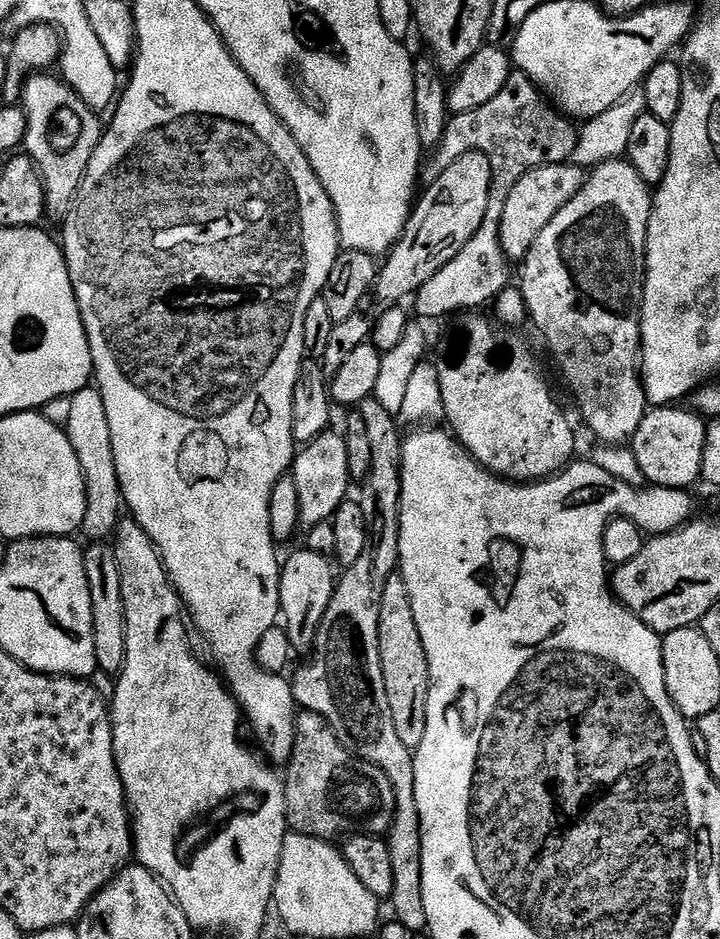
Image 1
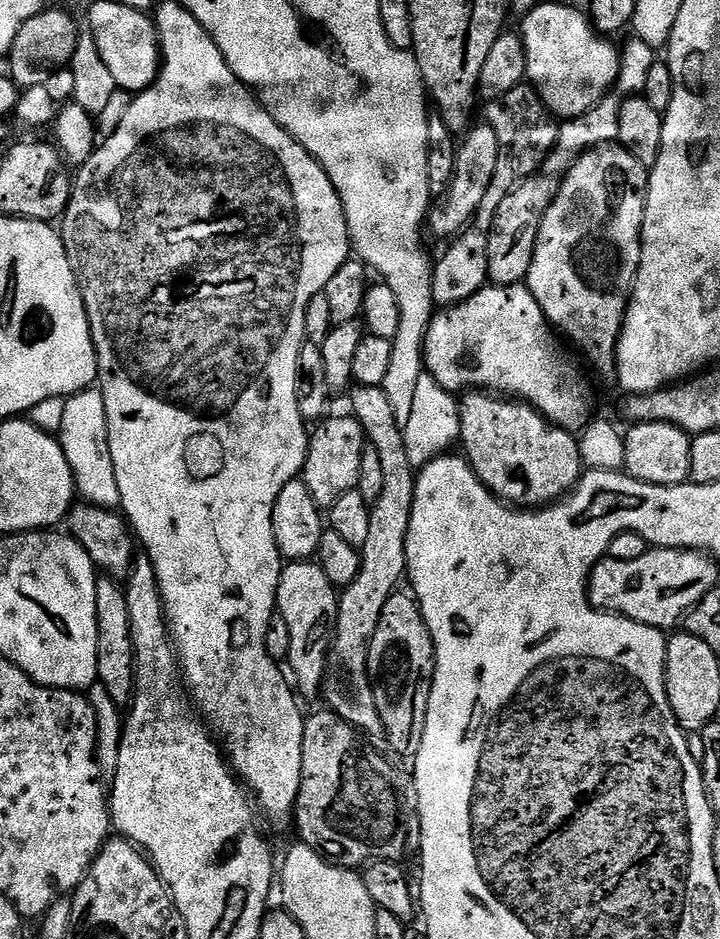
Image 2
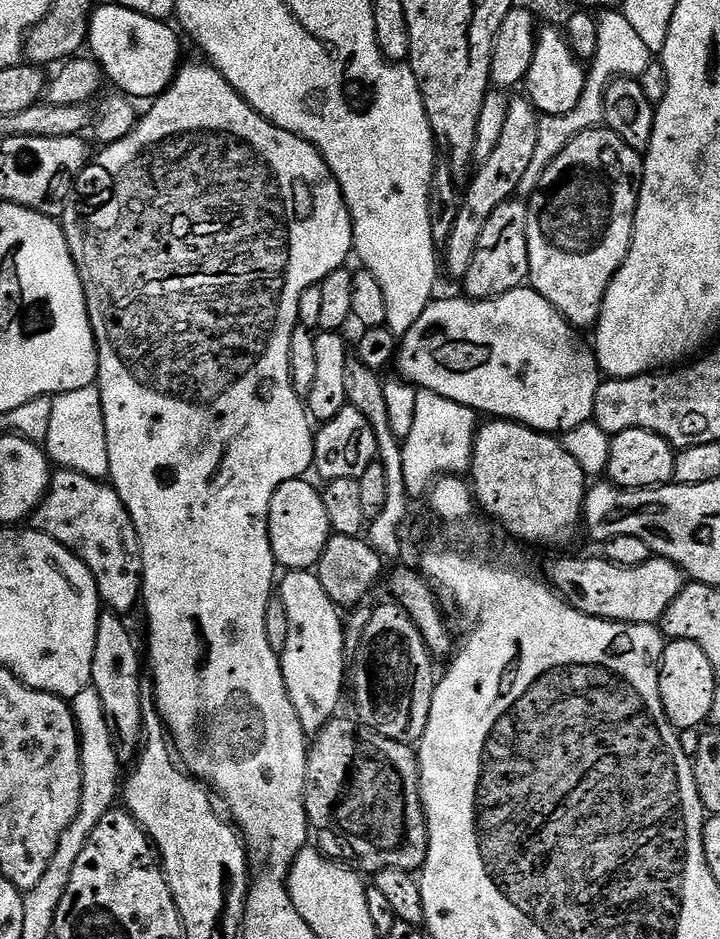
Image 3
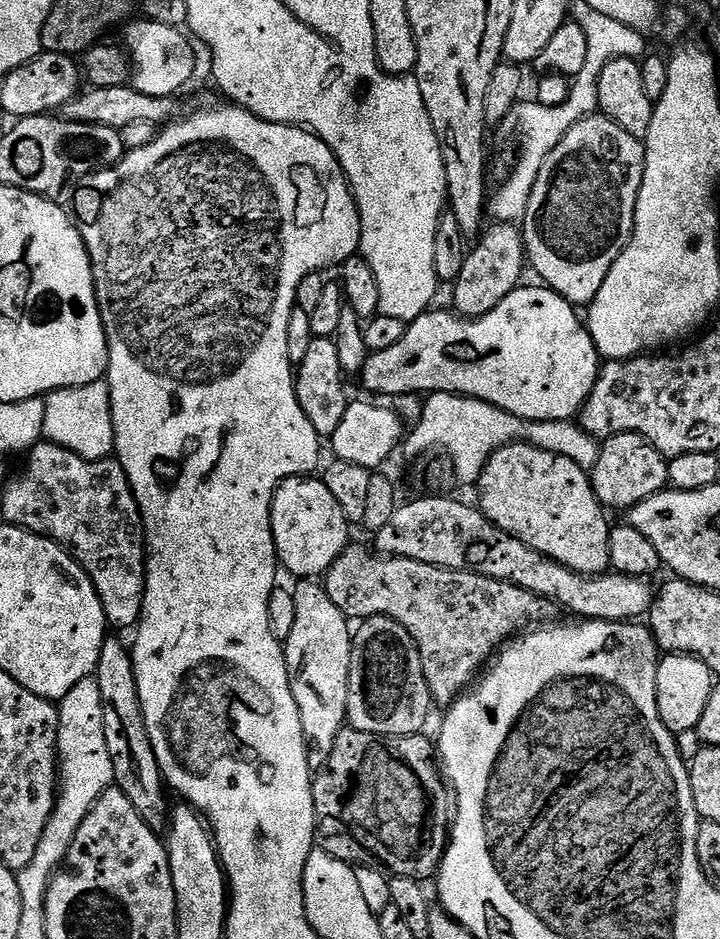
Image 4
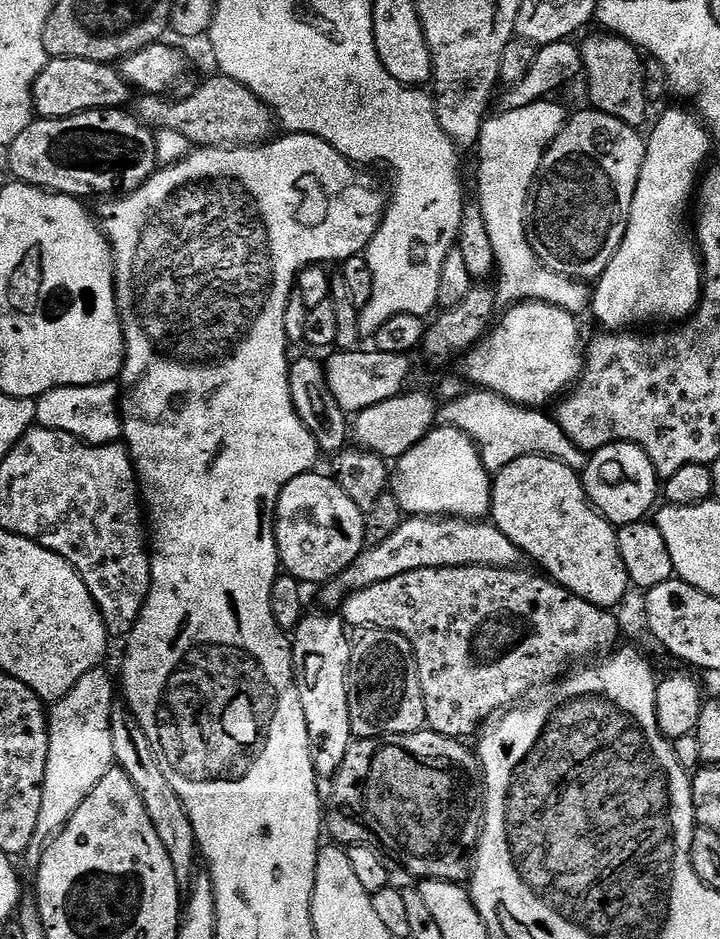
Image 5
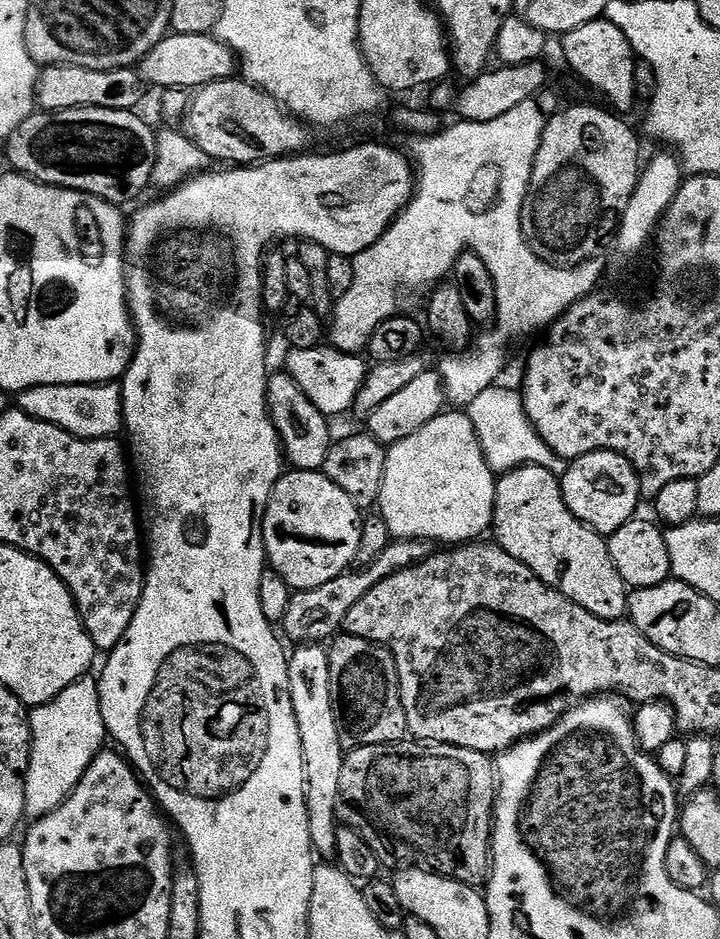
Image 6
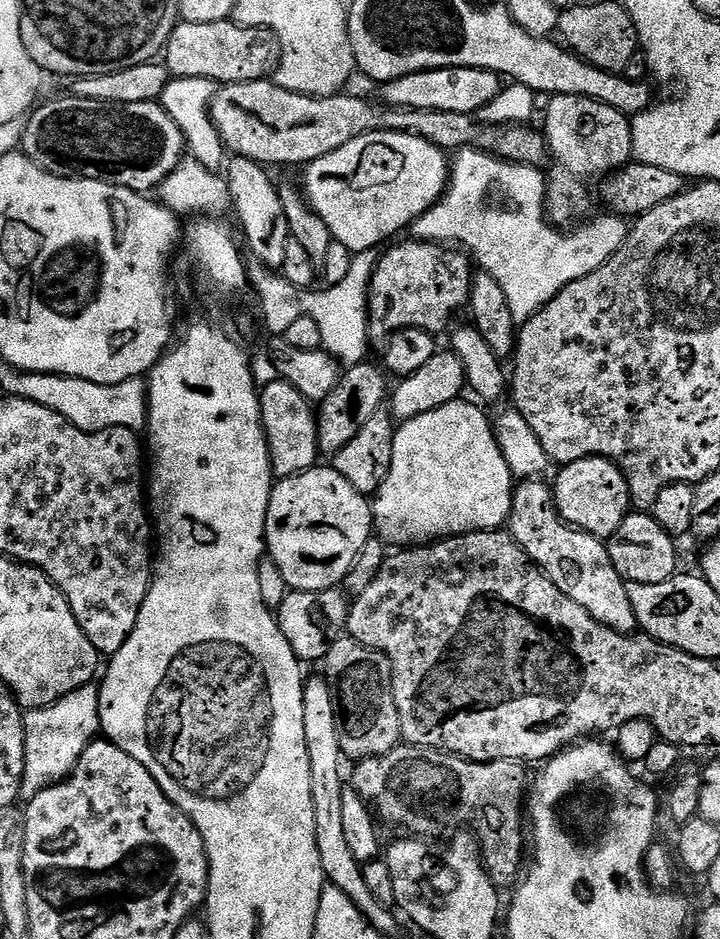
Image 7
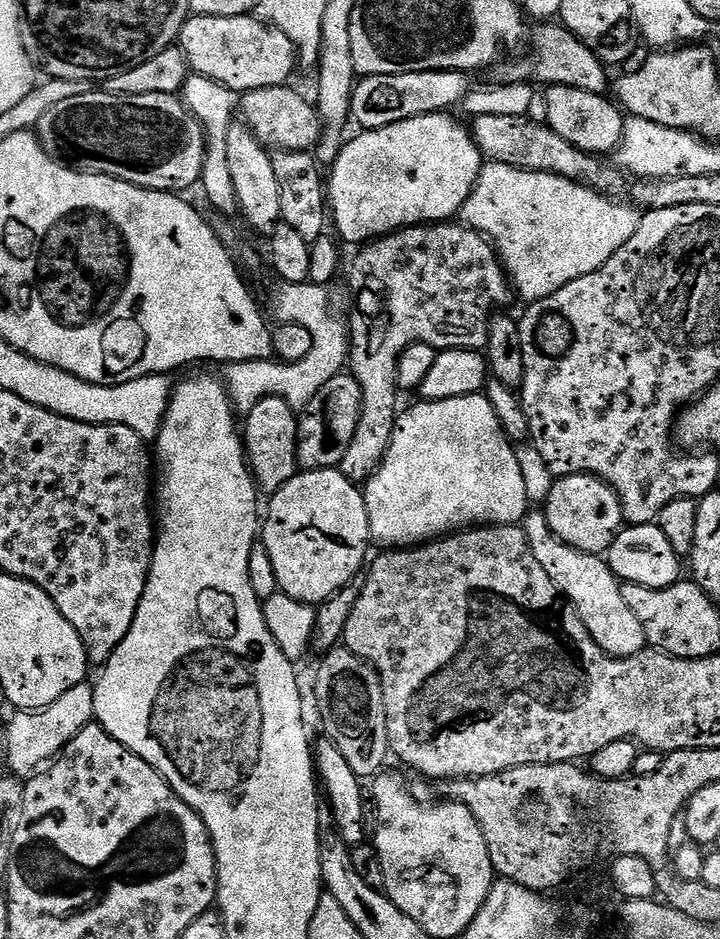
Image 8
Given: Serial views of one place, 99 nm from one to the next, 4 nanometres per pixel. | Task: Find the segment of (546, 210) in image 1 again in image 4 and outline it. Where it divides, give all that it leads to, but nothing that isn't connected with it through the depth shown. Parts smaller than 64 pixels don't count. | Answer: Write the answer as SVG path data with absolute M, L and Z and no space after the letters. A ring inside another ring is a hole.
M496 222L493 225L475 241L476 249L465 255L462 270L451 285L451 307L465 318L490 314L490 310L494 310L498 302L505 300L515 288L521 287L523 281L520 279L526 269L526 253L521 229L512 222Z

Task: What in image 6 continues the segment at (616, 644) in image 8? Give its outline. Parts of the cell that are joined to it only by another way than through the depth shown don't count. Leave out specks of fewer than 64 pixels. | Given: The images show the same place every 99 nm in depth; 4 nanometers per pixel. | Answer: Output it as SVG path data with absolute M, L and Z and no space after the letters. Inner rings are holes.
M524 462L519 466L505 471L503 475L497 479L496 482L496 514L494 517L494 533L496 532L495 539L498 541L500 547L505 548L509 554L514 558L518 558L522 563L534 570L534 574L539 580L544 580L551 588L557 588L564 596L569 596L570 599L575 601L576 604L581 604L586 610L590 610L595 616L603 620L619 620L628 611L628 597L630 595L629 585L625 584L622 574L618 570L618 566L612 561L612 555L608 549L607 539L601 533L597 532L591 525L579 520L576 513L569 508L568 503L564 500L564 485L559 475L555 476L548 468L543 468L542 465L536 464L537 462Z

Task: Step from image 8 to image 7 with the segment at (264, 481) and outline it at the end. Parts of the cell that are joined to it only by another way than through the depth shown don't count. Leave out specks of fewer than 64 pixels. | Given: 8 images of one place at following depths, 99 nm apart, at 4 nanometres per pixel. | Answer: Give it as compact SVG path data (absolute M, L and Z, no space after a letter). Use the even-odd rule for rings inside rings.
M277 378L259 389L260 417L268 439L272 471L277 477L297 476L317 467L322 453L318 446L316 412L313 401L307 400L290 382Z

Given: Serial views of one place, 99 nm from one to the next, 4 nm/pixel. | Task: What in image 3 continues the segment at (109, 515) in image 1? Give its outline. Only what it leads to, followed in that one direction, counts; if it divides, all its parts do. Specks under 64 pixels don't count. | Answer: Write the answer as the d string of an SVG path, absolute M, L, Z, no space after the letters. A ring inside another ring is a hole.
M99 387L61 392L55 397L50 430L42 444L53 465L104 480L110 470L110 450L106 446L106 422Z

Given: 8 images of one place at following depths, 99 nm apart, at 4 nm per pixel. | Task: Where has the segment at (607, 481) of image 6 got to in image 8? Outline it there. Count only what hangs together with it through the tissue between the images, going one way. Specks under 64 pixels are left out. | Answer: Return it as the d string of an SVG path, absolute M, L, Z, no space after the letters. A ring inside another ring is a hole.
M583 472L577 476L562 476L553 483L542 508L550 530L570 546L595 556L607 553L625 523L618 494L604 480Z

